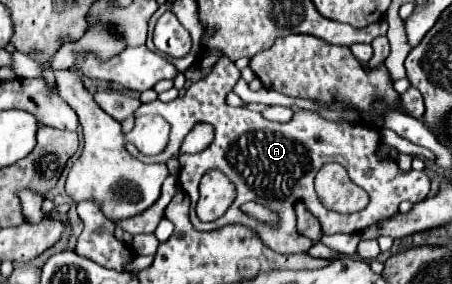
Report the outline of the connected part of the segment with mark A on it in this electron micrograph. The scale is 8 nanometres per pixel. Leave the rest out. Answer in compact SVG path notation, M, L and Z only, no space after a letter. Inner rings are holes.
M221 55L217 59L217 63L209 69L207 77L193 83L185 91L185 95L177 97L171 103L163 103L163 101L155 99L153 103L141 105L131 117L127 117L121 123L125 133L133 129L133 121L137 117L147 115L147 113L161 115L163 119L167 119L171 123L171 141L167 145L167 151L163 151L161 155L145 157L137 151L137 147L133 143L125 145L125 149L143 163L167 163L175 153L179 153L183 137L193 129L195 123L205 121L205 123L211 123L215 127L215 141L205 151L195 153L195 155L179 153L179 165L181 165L179 183L181 183L181 189L191 199L191 223L197 231L213 231L213 229L219 229L227 223L243 223L243 225L249 225L251 229L255 229L273 251L277 251L277 253L299 253L301 251L303 253L311 247L311 239L307 239L305 235L301 235L297 231L295 209L293 209L295 201L305 203L305 207L319 219L325 235L335 235L335 233L359 233L359 231L363 231L363 229L367 229L383 219L393 217L397 213L401 201L419 203L427 197L429 177L425 175L425 171L411 169L409 173L401 173L397 165L389 165L387 161L381 161L377 157L379 131L369 127L369 125L333 123L333 121L321 119L317 113L311 113L311 111L295 113L289 123L273 123L273 121L263 119L261 113L227 105L227 101L225 101L227 93L233 89L239 75L241 73L233 65L233 61L227 59L225 55ZM333 161L341 163L347 169L349 179L367 191L369 205L363 211L344 215L335 213L335 211L325 209L319 203L319 199L315 197L313 179L325 163L333 163ZM211 169L223 171L229 177L229 181L235 185L237 195L235 195L235 201L231 203L231 207L227 209L225 215L221 215L215 221L205 223L197 217L195 205L199 201L201 177ZM247 201L257 201L257 203L269 207L273 213L277 213L279 215L277 225L269 227L267 223L261 223L255 217L247 217L247 215L237 213L239 207Z

